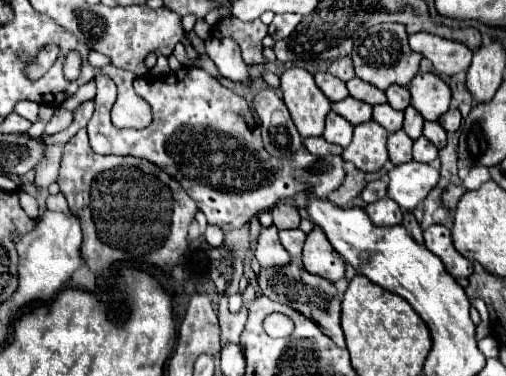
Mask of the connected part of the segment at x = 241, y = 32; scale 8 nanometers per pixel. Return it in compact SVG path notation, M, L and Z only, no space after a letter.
M225 17L213 25L215 37L231 37L243 53L243 61L247 65L251 63L265 63L261 55L261 39L267 35L267 25L261 19L255 21L241 21L237 17Z

